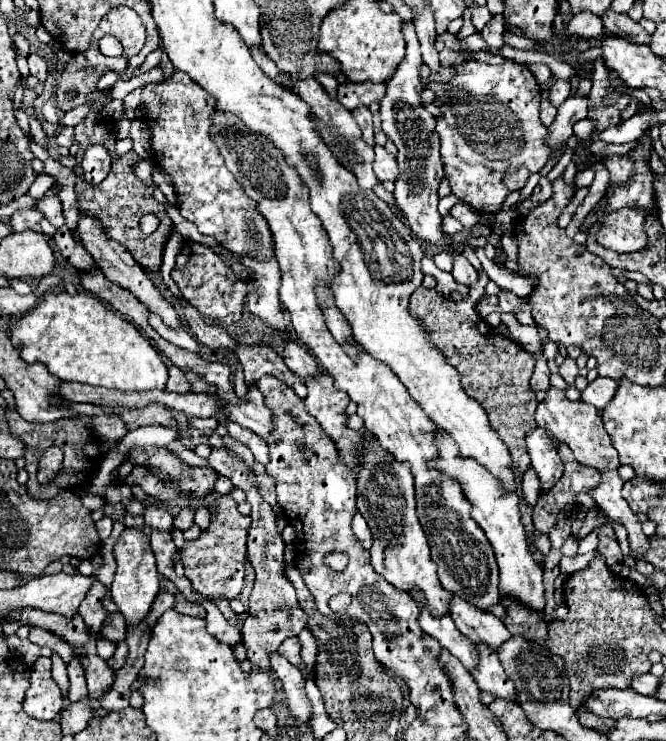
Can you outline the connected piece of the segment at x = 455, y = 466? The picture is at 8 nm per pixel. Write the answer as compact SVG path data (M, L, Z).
M437 427L437 457L427 461L427 467L441 471L449 479L457 481L465 499L471 503L471 519L485 531L489 543L493 545L497 565L499 565L499 591L507 591L507 595L515 595L515 599L523 599L527 607L535 607L535 611L543 611L545 597L543 597L543 569L533 561L525 527L521 523L519 511L519 497L515 491L509 491L501 485L499 477L495 477L487 467L477 463L475 459L465 459L459 453L455 439L443 429Z

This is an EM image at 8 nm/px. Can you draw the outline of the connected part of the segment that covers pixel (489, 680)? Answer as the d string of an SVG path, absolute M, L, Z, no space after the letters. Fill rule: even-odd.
M485 643L477 645L477 653L479 653L479 665L475 667L475 671L471 671L471 675L479 685L479 689L491 691L495 693L495 697L515 701L515 687L511 685L511 679L507 679L497 653Z

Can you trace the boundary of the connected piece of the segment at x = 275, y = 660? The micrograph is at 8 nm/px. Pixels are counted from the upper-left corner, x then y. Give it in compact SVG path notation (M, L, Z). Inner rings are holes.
M277 653L271 655L271 669L275 671L277 679L283 685L285 705L291 717L301 723L309 723L313 717L313 709L311 709L311 701L305 695L305 677L301 675L301 671L295 669L295 665L287 663L287 659L279 657Z

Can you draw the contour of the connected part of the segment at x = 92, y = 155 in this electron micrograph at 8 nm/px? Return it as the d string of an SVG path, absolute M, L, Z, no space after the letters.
M91 145L83 153L83 179L87 183L101 183L111 171L111 153L103 145Z

